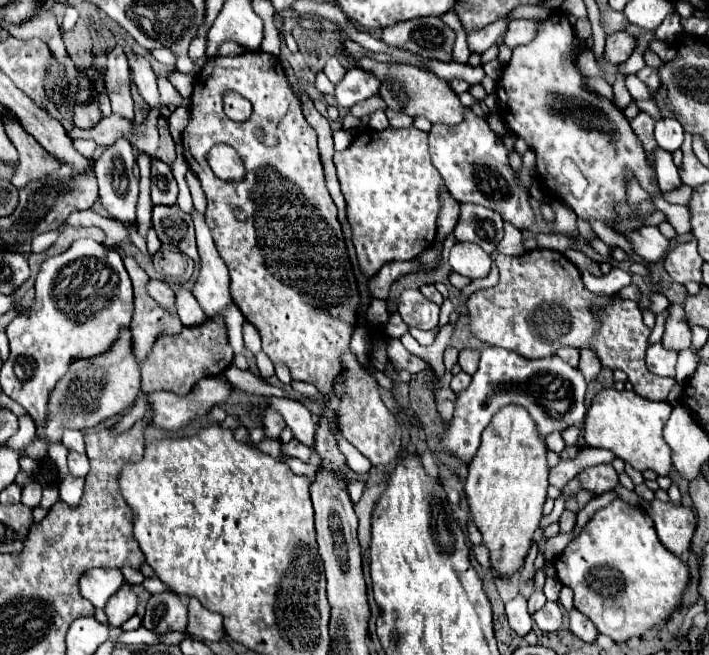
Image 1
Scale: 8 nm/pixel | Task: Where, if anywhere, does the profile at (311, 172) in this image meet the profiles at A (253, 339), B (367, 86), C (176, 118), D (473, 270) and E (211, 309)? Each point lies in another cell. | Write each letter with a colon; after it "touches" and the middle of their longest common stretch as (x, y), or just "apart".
A: touches (258, 332)
B: apart
C: touches (188, 120)
D: apart
E: touches (219, 255)

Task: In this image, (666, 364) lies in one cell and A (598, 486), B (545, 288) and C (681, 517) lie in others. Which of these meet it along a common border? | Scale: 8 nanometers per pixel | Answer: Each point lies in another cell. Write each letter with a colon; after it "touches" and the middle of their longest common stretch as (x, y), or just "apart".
A: apart
B: touches (653, 372)
C: apart

